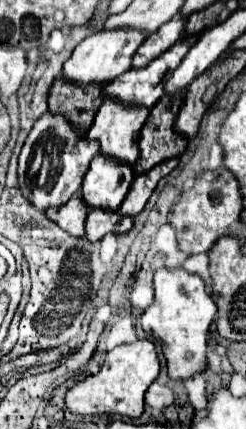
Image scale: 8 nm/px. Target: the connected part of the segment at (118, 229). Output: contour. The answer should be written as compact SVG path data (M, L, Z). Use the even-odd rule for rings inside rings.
M92 209L86 219L86 237L90 241L102 239L106 233L126 233L132 227L132 217L122 215L118 211Z

